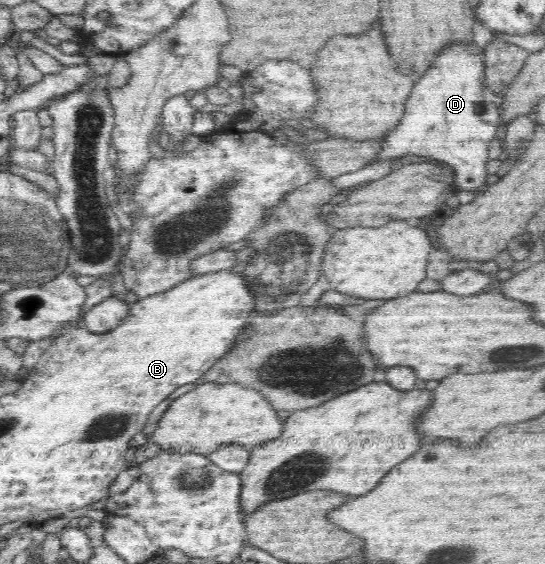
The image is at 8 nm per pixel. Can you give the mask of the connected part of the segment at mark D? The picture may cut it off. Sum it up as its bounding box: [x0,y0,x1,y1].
[374,43,502,193]

